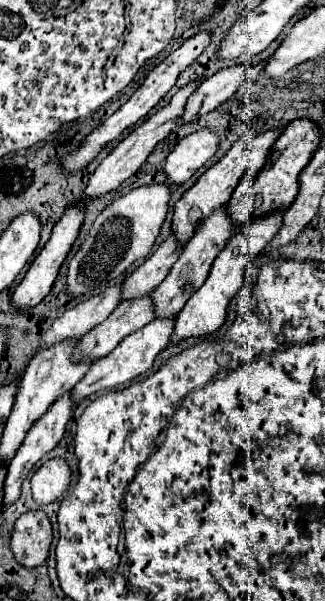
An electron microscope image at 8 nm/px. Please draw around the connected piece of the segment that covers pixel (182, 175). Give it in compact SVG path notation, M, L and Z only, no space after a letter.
M198 130L176 144L176 148L168 154L162 174L166 176L166 186L176 190L180 184L190 180L190 176L206 164L208 158L218 150L218 136L210 130Z

